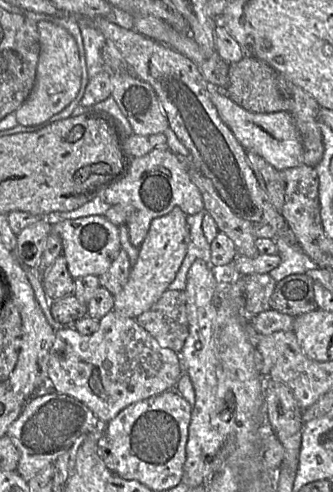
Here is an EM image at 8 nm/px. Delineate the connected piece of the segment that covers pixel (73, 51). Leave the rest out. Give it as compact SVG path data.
M37 22L40 42L40 57L36 70L36 80L30 95L16 110L19 125L41 124L64 110L77 96L81 85L81 66L77 43L65 28L57 24Z

